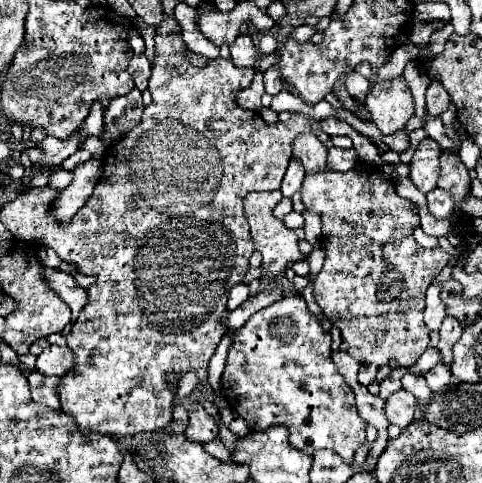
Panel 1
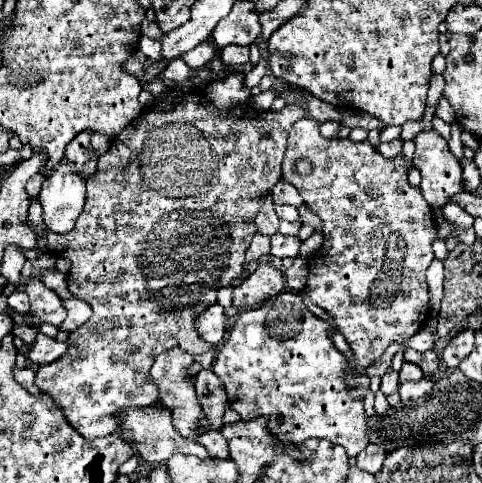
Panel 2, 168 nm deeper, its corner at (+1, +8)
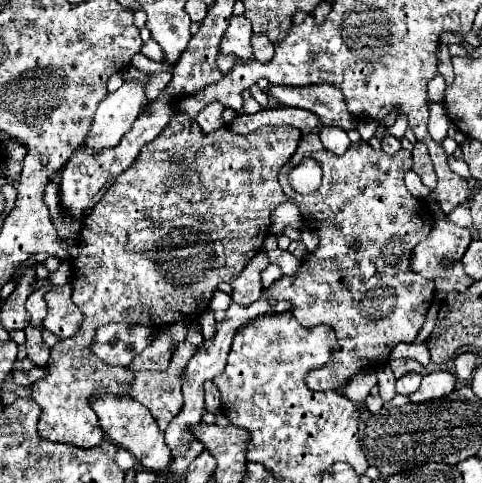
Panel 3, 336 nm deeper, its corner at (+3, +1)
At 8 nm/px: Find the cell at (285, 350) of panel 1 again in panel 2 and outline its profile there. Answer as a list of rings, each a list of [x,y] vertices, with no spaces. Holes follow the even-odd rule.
[[[283,292],[259,308],[237,314],[229,338],[219,348],[211,370],[223,382],[229,406],[239,414],[239,418],[247,422],[257,416],[265,416],[267,430],[283,444],[299,444],[307,438],[321,438],[343,444],[347,456],[357,456],[369,444],[363,400],[353,400],[343,384],[345,356],[329,338],[329,322],[311,314],[301,296],[295,292]]]

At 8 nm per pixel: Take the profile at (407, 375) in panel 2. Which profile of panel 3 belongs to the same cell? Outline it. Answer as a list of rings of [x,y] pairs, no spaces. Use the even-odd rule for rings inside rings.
[[[407,373],[405,377],[397,379],[397,393],[409,395],[409,393],[417,391],[419,385],[421,385],[421,375],[419,373]]]

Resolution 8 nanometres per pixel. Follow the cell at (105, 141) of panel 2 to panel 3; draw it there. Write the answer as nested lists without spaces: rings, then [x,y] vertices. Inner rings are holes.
[[[125,81],[117,91],[109,93],[95,113],[91,133],[87,137],[87,147],[97,151],[105,147],[113,147],[121,141],[133,121],[141,115],[141,105],[147,101],[145,83],[141,81]]]

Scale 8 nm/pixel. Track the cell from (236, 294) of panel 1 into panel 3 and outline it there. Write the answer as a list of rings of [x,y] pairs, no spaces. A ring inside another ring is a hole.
[[[215,291],[215,295],[213,295],[213,299],[211,299],[211,303],[209,303],[209,309],[213,309],[213,311],[225,311],[227,307],[229,307],[229,303],[231,303],[231,297],[227,295],[227,293],[223,293],[223,291]]]

